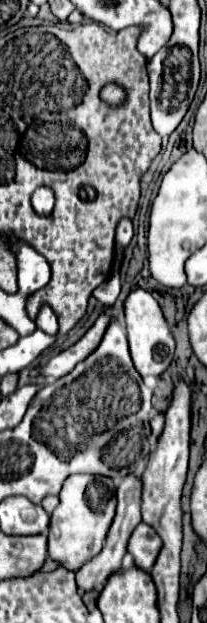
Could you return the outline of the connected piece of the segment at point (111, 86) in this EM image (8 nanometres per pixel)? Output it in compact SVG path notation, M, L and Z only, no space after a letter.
M109 82L103 86L103 92L101 92L101 100L105 104L111 104L111 106L117 106L117 104L123 104L123 100L127 98L127 92L123 92L123 88L119 88L117 82Z

